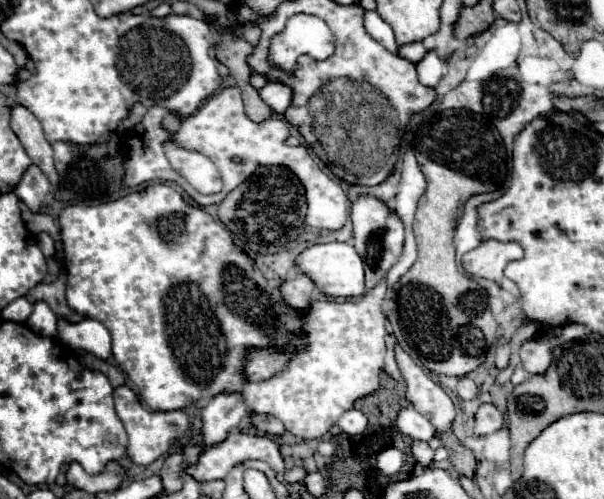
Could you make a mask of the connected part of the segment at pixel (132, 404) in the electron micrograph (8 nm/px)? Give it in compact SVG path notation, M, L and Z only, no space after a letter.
M128 385L114 389L114 403L116 403L116 413L122 419L128 433L128 457L136 465L148 467L158 457L162 457L178 439L182 439L184 433L188 433L188 415L184 411L154 411L152 413L142 407L138 395Z

